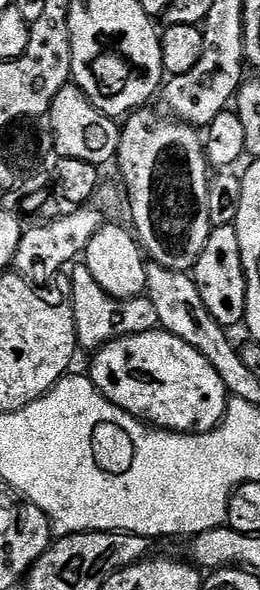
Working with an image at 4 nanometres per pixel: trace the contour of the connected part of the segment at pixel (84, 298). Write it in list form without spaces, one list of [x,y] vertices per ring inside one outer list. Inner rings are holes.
[[[76,265],[71,268],[71,271],[72,298],[70,302],[76,326],[76,342],[83,350],[85,347],[88,353],[95,353],[110,341],[127,335],[141,335],[160,327],[158,312],[148,298],[115,299],[110,293],[106,293],[106,289],[102,289],[102,285],[98,285],[98,281],[94,281],[88,267]]]

